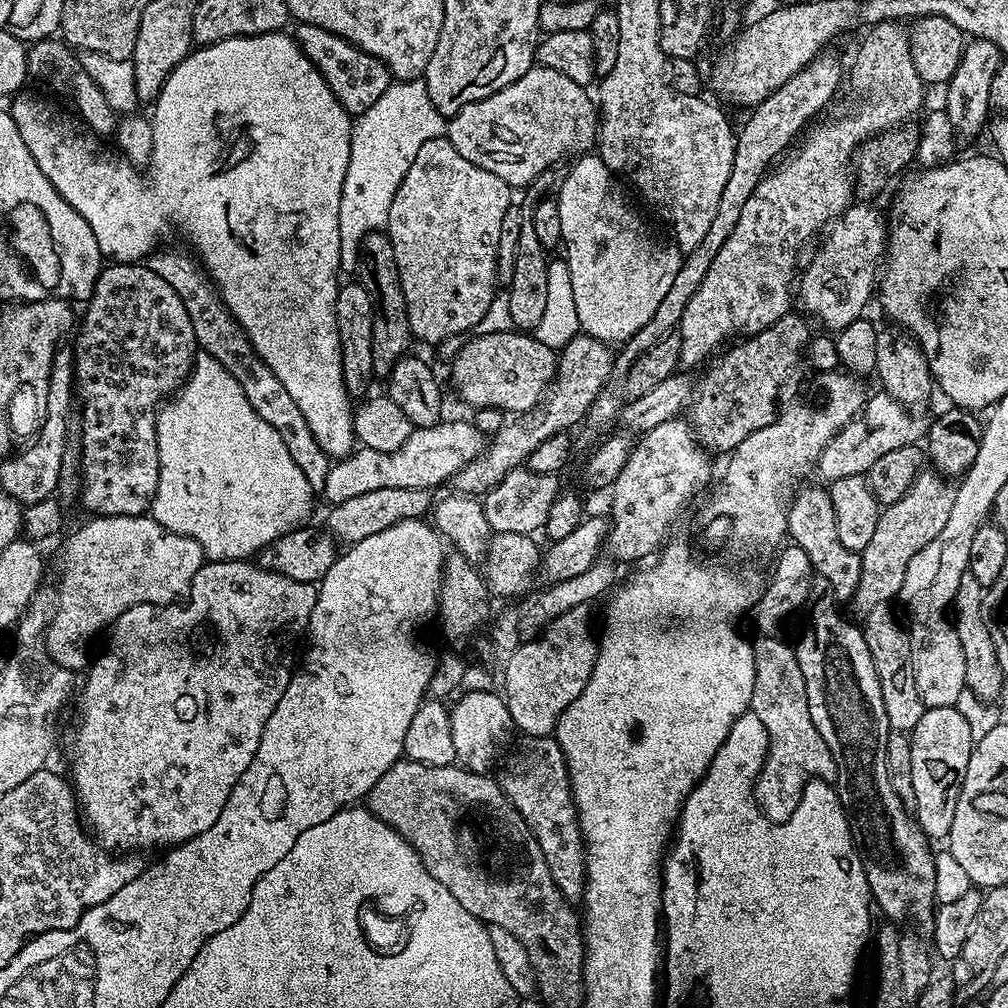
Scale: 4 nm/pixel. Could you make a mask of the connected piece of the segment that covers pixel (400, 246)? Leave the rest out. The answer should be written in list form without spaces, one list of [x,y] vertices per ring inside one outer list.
[[[447,138],[426,142],[426,146],[418,150],[414,162],[410,162],[410,170],[406,170],[406,178],[402,178],[398,194],[394,194],[394,202],[390,202],[386,231],[398,262],[410,330],[417,341],[440,344],[459,332],[471,333],[482,322],[488,307],[492,305],[492,287],[496,288],[498,284],[498,238],[502,218],[507,208],[514,204],[512,194],[513,189],[502,178],[468,162]]]

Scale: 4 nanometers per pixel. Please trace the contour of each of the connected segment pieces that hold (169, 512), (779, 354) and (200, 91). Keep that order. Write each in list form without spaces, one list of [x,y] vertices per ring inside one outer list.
[[[197,355],[196,362],[192,365],[192,374],[184,381],[183,388],[157,411],[156,441],[158,442],[160,473],[158,474],[158,490],[152,499],[150,515],[166,530],[170,530],[174,534],[182,534],[186,538],[195,538],[198,546],[202,546],[204,555],[209,561],[242,560],[255,557],[267,544],[273,544],[278,538],[301,527],[307,521],[304,519],[312,512],[312,499],[314,499],[312,487],[306,482],[306,474],[302,474],[302,470],[298,470],[298,466],[294,466],[294,458],[290,458],[290,450],[286,450],[286,442],[282,442],[282,438],[278,438],[278,430],[274,430],[274,426],[270,426],[270,422],[258,418],[254,406],[250,406],[250,402],[246,402],[246,394],[242,390],[242,386],[238,386],[238,382],[234,382],[230,373],[213,356]]]
[[[789,314],[774,322],[771,328],[741,339],[740,345],[732,349],[728,357],[721,362],[717,368],[712,368],[704,376],[704,381],[698,384],[694,392],[694,399],[687,409],[686,420],[694,429],[694,436],[705,449],[713,453],[731,453],[734,448],[748,435],[762,427],[770,426],[774,423],[777,416],[777,404],[781,389],[791,383],[801,387],[802,378],[800,377],[800,359],[804,360],[806,349],[813,339],[812,332],[808,329],[807,319],[799,320],[795,314]]]
[[[279,31],[263,32],[261,36],[235,36],[229,40],[220,40],[216,44],[205,44],[188,53],[188,57],[172,71],[170,78],[166,78],[154,102],[153,108],[156,109],[153,110],[152,116],[150,115],[152,159],[146,168],[148,176],[139,176],[136,173],[139,172],[137,165],[131,160],[104,148],[105,141],[85,127],[71,111],[63,112],[58,105],[51,104],[40,96],[31,96],[28,90],[11,97],[10,111],[18,126],[18,132],[22,134],[22,140],[26,142],[30,154],[38,162],[46,178],[50,178],[58,194],[62,194],[62,198],[66,198],[66,202],[74,206],[74,210],[78,210],[82,218],[86,218],[90,230],[94,230],[101,257],[122,264],[140,262],[153,255],[160,236],[166,235],[171,228],[181,228],[188,235],[189,242],[196,247],[195,255],[212,283],[216,285],[216,291],[228,307],[228,313],[240,323],[262,362],[266,362],[266,366],[274,370],[278,382],[286,386],[290,398],[294,398],[298,410],[302,410],[302,418],[306,418],[310,434],[318,438],[318,446],[322,446],[322,450],[330,458],[343,458],[352,455],[358,444],[353,420],[354,404],[351,404],[353,401],[350,399],[348,387],[344,385],[340,335],[336,321],[336,272],[341,271],[338,214],[342,202],[342,186],[346,182],[346,166],[350,166],[350,142],[354,120],[338,102],[338,98],[334,98],[330,86],[310,62],[310,58],[306,58],[306,54],[296,45],[295,39],[291,35],[284,35],[288,34]]]

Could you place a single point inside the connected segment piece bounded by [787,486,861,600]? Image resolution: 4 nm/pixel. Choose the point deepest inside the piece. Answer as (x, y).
(812, 525)

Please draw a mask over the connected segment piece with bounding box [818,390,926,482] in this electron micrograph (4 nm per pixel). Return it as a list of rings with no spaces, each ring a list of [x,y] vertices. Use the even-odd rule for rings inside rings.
[[[880,390],[877,393],[877,396],[876,393],[869,395],[864,411],[846,425],[820,457],[818,468],[824,471],[826,481],[833,482],[843,476],[864,476],[872,469],[874,462],[882,458],[882,454],[890,454],[890,450],[898,450],[898,446],[917,443],[925,435],[925,422],[911,416],[908,413],[911,411],[887,392]]]

